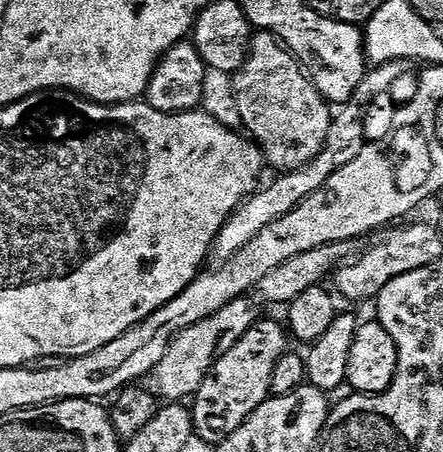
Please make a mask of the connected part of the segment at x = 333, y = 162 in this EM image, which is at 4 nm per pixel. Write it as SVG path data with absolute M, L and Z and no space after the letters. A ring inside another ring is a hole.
M411 59L386 61L371 67L367 71L364 80L358 85L354 97L355 100L343 103L333 115L328 139L326 139L324 148L316 156L316 159L310 161L304 168L285 171L278 177L275 177L278 179L270 186L266 188L264 186L252 194L242 206L234 211L228 221L222 225L213 244L213 265L222 266L228 260L232 260L232 256L236 256L236 252L240 252L240 248L244 248L244 244L248 244L248 240L252 240L255 236L260 236L260 232L264 232L264 228L268 228L268 224L274 223L281 216L286 216L288 212L298 207L308 196L315 194L327 182L329 176L339 171L344 164L351 163L360 154L366 143L363 134L364 104L372 100L377 94L390 92L393 89L392 86L398 80L412 73L414 68L416 66ZM358 101L360 102L358 103Z

